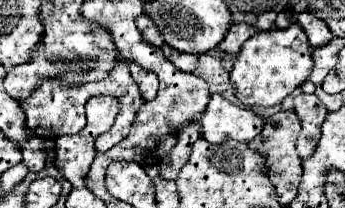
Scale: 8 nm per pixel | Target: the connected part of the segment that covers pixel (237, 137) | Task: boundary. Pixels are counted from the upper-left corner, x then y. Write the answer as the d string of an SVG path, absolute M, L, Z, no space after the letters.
M214 93L200 123L204 139L210 143L222 143L226 139L246 143L262 131L264 119L250 109L232 105L220 93Z

